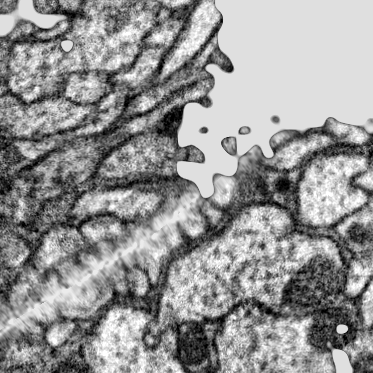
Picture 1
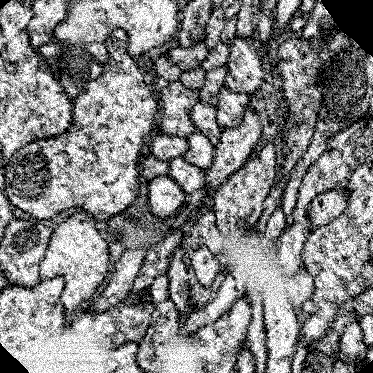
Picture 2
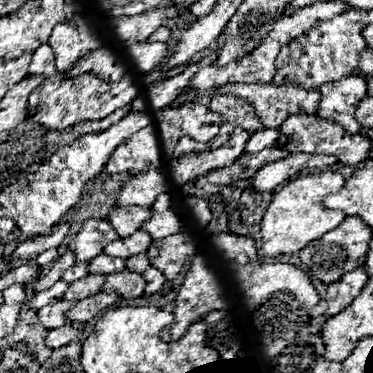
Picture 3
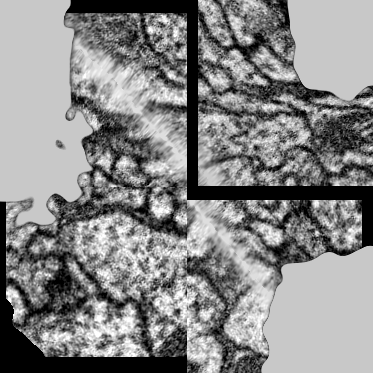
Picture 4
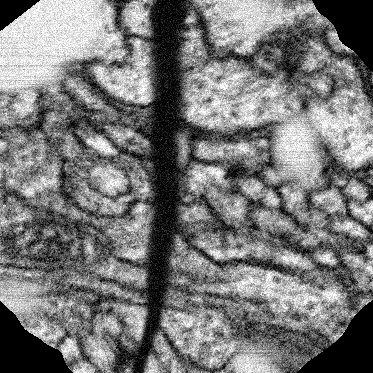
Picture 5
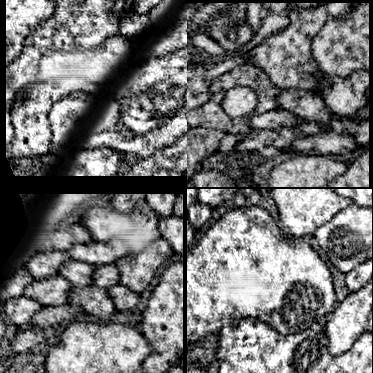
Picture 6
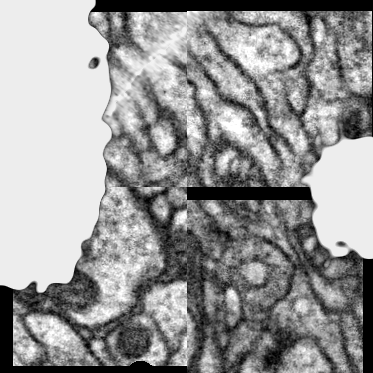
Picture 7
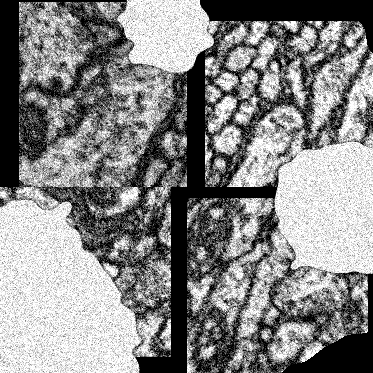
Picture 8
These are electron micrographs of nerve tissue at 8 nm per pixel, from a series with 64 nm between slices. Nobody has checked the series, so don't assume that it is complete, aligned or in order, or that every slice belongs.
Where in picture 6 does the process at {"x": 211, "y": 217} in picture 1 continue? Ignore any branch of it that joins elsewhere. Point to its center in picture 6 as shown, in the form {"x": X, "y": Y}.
{"x": 199, "y": 215}

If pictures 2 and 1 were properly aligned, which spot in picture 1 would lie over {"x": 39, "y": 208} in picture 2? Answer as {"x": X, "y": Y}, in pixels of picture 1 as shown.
{"x": 329, "y": 253}

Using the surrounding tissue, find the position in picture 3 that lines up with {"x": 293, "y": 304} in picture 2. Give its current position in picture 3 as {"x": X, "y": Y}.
{"x": 173, "y": 40}

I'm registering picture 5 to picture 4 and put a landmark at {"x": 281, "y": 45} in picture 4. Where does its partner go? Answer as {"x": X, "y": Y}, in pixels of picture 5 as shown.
{"x": 124, "y": 338}

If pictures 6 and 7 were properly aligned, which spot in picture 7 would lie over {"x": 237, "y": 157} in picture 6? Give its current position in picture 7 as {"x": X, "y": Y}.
{"x": 195, "y": 272}

